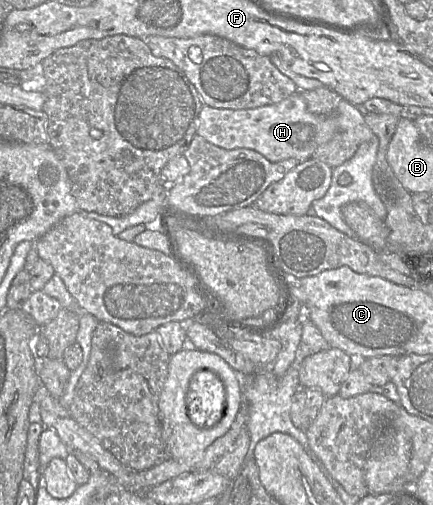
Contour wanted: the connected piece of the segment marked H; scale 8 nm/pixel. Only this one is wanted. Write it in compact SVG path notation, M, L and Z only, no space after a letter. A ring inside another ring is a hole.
M298 90L279 103L258 108L236 110L204 105L198 116L196 134L209 143L227 150L255 150L271 162L288 158L303 162L311 158L315 150L328 142L338 131L346 132L359 144L368 142L376 136L366 124L362 112L347 100L342 99L334 113L316 115L308 111L306 102Z

